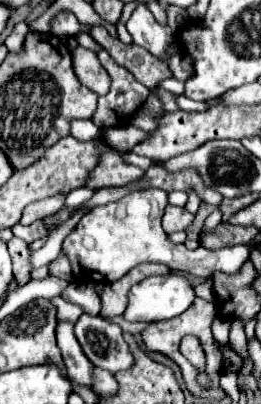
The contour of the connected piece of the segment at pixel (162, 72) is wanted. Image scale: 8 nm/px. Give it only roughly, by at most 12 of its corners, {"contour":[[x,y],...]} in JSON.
{"contour":[[106,28],[88,32],[150,90],[170,68],[140,46],[122,44]]}

